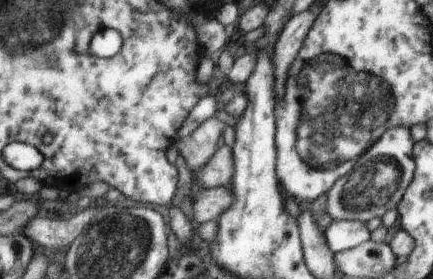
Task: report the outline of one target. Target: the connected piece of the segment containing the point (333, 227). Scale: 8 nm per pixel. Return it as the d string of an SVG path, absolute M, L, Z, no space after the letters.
M334 219L325 230L330 250L335 254L350 250L370 239L370 230L361 220Z

